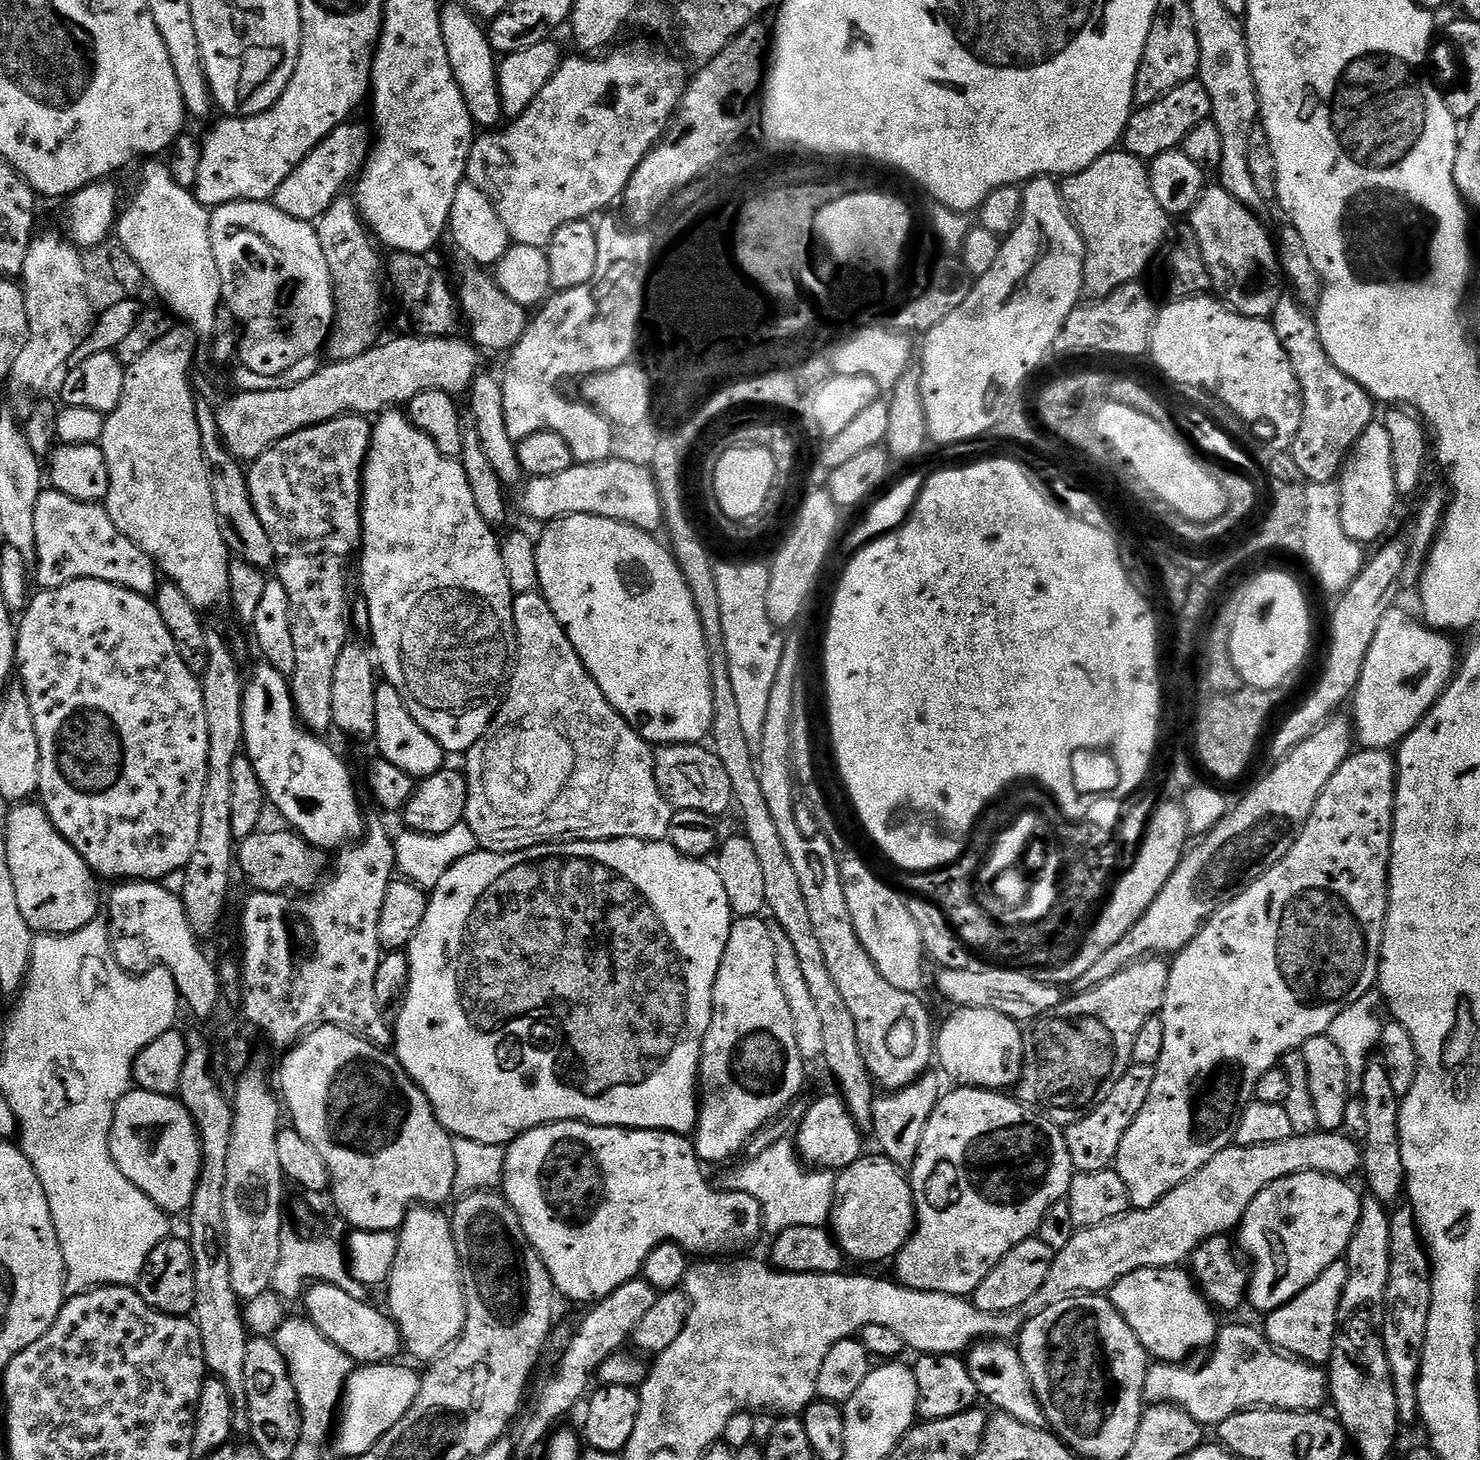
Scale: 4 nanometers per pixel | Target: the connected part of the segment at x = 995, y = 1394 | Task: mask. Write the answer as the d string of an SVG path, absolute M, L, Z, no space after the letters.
M997 1340L995 1342L980 1342L968 1349L966 1353L966 1363L970 1370L970 1378L974 1378L974 1386L981 1397L984 1396L993 1404L996 1412L1005 1412L1012 1418L1018 1418L1020 1422L1032 1424L1036 1428L1045 1427L1044 1411L1034 1394L1034 1386L1026 1374L1026 1366L1020 1357L1020 1349L1015 1343L1007 1340Z

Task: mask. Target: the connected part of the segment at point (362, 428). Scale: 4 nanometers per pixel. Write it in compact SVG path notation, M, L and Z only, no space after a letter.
M345 414L327 420L321 424L315 424L309 428L298 430L282 442L270 446L259 458L251 461L248 473L248 489L250 498L254 502L254 510L258 514L258 522L262 522L266 534L270 534L270 543L274 546L276 562L274 565L275 579L286 586L286 598L290 598L290 638L294 638L294 670L290 677L290 687L292 690L292 701L294 710L300 723L313 734L325 734L332 732L334 728L334 709L333 709L333 691L334 691L334 670L338 667L338 657L342 655L342 650L350 643L348 632L353 631L352 610L350 607L350 595L348 596L348 575L353 575L354 561L362 547L362 537L360 534L360 507L364 504L364 464L368 460L368 447L372 444L373 425L363 416L354 416Z

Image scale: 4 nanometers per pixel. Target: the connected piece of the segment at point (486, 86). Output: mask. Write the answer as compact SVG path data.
M445 3L440 10L442 38L446 42L446 54L450 58L452 79L458 82L462 98L466 98L466 110L470 110L473 125L492 130L502 120L500 95L498 94L498 54L490 46L488 34L480 23L461 3Z

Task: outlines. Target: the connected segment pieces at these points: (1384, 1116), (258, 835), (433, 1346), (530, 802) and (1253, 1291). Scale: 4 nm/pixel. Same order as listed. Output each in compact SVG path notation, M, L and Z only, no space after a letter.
M1373 1058L1368 1061L1358 1098L1366 1106L1366 1138L1362 1142L1362 1177L1364 1176L1365 1182L1368 1183L1367 1191L1371 1196L1378 1198L1378 1202L1386 1206L1392 1206L1397 1203L1395 1200L1399 1196L1403 1197L1406 1192L1406 1173L1402 1166L1402 1146L1400 1145L1400 1101L1402 1097L1394 1094L1390 1074L1386 1074L1383 1060Z
M257 830L238 844L238 868L257 892L279 892L281 894L304 894L321 883L324 872L325 853L313 848L303 836L292 830L264 832Z
M413 1206L408 1210L404 1225L398 1229L398 1254L394 1258L392 1273L386 1281L388 1288L387 1311L395 1320L402 1348L416 1360L435 1362L456 1343L462 1334L466 1322L466 1302L464 1301L464 1283L460 1277L460 1259L452 1233L452 1222L432 1206Z
M539 591L517 595L512 601L514 610L514 626L516 627L516 658L510 673L506 695L501 699L500 709L496 717L488 725L486 734L474 742L474 746L466 753L468 768L468 801L466 802L465 821L474 830L477 845L486 852L520 852L523 848L532 848L535 844L556 842L561 838L588 838L593 840L647 840L649 842L664 842L668 839L670 818L674 811L671 804L666 802L662 790L658 790L658 782L654 778L654 748L629 726L626 718L610 706L606 694L594 682L594 678L586 670L582 658L578 658L578 650L570 642L566 630L554 618L554 610L546 602Z
M1303 1172L1302 1174L1294 1174L1293 1176L1287 1176L1286 1178L1282 1178L1278 1182L1274 1182L1270 1186L1266 1186L1266 1190L1262 1190L1258 1194L1258 1198L1254 1198L1254 1202L1250 1202L1250 1206L1246 1210L1246 1214L1244 1215L1243 1220L1241 1220L1241 1222L1240 1222L1240 1227L1238 1229L1238 1235L1240 1235L1241 1241L1239 1240L1239 1243L1242 1245L1242 1248L1243 1248L1242 1243L1244 1243L1245 1249L1243 1248L1243 1251L1246 1253L1246 1256L1247 1256L1246 1251L1248 1251L1249 1258L1253 1260L1252 1268L1251 1268L1251 1264L1250 1264L1250 1279L1248 1281L1248 1294L1246 1297L1246 1300L1249 1305L1252 1303L1253 1306L1256 1307L1257 1310L1261 1312L1261 1314L1267 1314L1269 1312L1273 1312L1274 1310L1278 1310L1282 1306L1286 1306L1286 1302L1290 1302L1292 1299L1294 1299L1295 1296L1297 1296L1298 1294L1302 1294L1302 1290L1306 1290L1306 1286L1310 1286L1310 1282L1314 1282L1320 1275L1322 1275L1323 1272L1325 1272L1329 1268L1329 1266L1331 1266L1331 1264L1335 1260L1341 1259L1341 1257L1343 1257L1345 1255L1345 1253L1347 1253L1348 1247L1350 1246L1350 1238L1352 1237L1352 1228L1350 1227L1350 1216L1349 1216L1349 1220L1348 1220L1348 1204L1346 1201L1340 1200L1340 1188L1336 1184L1339 1184L1339 1183L1322 1182L1322 1177L1319 1172Z

